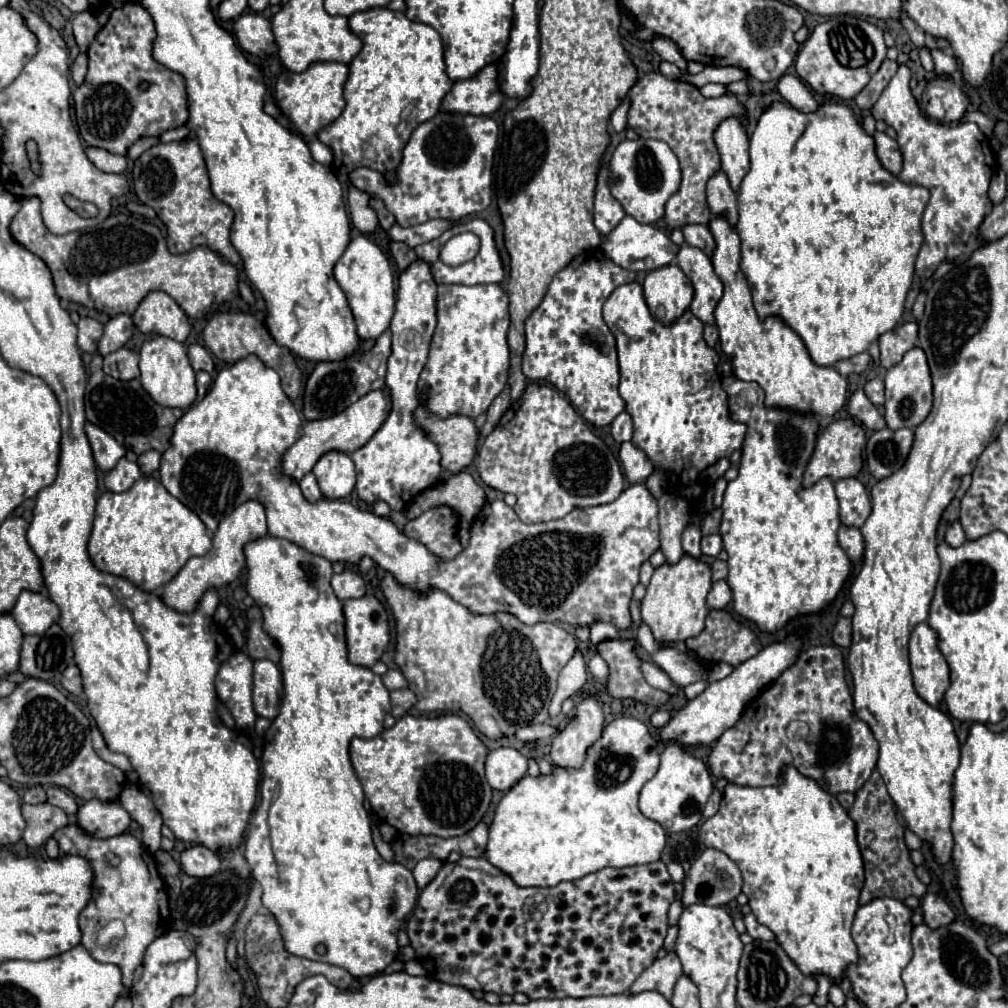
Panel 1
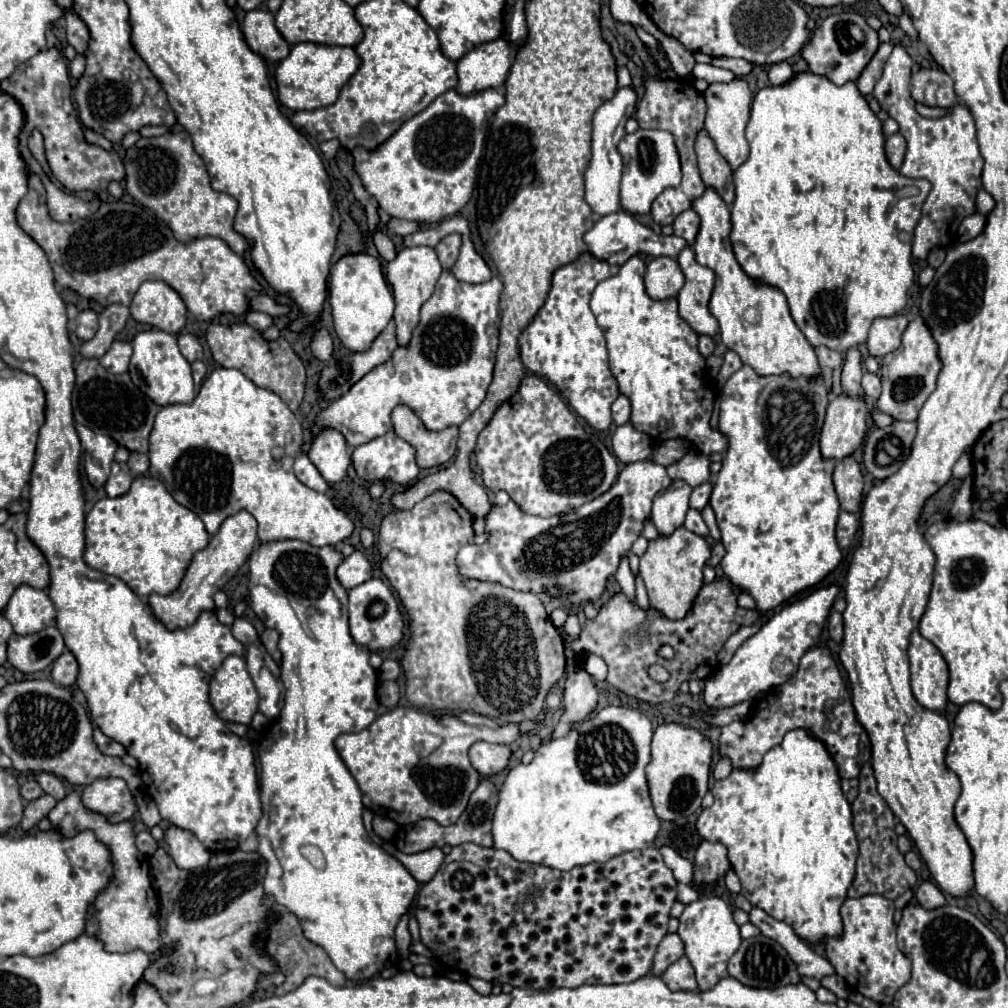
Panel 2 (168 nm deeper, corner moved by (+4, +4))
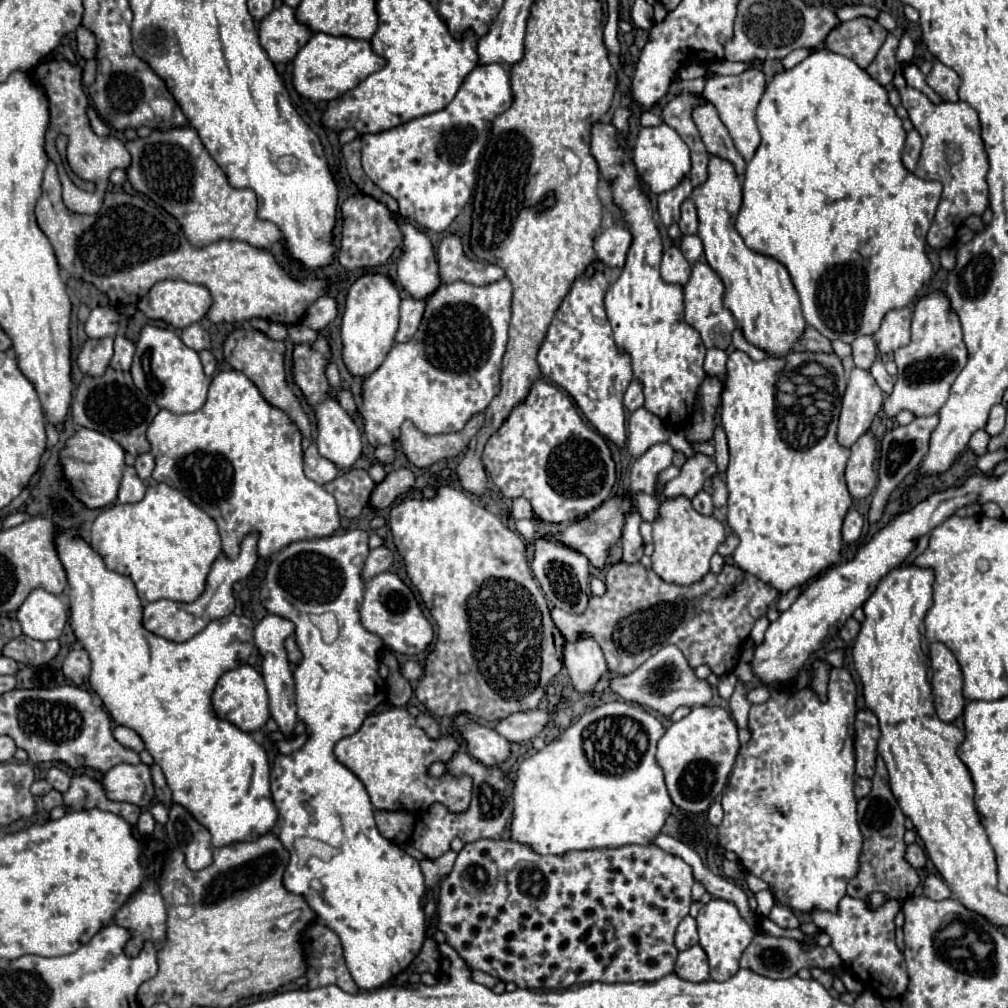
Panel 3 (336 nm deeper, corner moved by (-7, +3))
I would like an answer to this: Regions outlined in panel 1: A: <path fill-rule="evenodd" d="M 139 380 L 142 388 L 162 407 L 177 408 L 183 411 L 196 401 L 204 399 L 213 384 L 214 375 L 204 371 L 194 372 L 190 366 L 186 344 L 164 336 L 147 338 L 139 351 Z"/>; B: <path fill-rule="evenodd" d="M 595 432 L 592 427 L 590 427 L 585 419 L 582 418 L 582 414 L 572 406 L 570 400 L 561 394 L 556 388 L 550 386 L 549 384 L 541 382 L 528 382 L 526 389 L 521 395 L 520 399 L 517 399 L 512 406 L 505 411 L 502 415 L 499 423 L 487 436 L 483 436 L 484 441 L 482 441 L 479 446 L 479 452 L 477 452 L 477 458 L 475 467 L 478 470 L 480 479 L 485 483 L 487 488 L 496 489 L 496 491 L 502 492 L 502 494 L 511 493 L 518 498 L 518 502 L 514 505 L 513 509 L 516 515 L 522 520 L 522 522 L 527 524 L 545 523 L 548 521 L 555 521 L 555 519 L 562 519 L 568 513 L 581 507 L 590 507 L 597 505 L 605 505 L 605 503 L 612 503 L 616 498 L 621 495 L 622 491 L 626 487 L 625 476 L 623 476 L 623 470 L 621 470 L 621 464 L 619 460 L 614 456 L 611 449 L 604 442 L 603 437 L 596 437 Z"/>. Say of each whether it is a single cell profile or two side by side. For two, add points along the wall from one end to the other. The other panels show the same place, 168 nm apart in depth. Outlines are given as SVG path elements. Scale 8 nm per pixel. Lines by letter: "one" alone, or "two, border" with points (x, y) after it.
A: two, border (195, 372), (195, 386), (197, 400)
B: one

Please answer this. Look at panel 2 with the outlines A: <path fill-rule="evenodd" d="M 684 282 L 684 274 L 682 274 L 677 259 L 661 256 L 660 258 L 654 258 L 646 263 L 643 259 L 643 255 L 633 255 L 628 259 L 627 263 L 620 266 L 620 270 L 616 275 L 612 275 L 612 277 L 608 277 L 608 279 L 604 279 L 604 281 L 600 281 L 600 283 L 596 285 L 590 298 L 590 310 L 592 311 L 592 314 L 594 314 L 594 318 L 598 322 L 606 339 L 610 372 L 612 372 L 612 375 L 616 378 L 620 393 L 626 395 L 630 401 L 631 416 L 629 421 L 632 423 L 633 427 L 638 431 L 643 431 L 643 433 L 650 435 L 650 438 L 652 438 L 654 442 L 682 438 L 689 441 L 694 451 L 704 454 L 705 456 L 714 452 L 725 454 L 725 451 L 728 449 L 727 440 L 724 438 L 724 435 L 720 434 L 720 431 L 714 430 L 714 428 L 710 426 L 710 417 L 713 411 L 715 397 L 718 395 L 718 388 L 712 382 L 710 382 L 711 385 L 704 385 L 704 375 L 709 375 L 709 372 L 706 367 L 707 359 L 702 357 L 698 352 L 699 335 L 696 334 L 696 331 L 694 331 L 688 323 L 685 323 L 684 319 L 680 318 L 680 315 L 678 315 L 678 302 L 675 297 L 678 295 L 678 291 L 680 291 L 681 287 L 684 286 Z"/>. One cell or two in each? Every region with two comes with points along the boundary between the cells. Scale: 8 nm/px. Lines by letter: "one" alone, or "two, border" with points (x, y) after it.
A: two, border (647, 263), (643, 276), (645, 291), (653, 298), (674, 298)

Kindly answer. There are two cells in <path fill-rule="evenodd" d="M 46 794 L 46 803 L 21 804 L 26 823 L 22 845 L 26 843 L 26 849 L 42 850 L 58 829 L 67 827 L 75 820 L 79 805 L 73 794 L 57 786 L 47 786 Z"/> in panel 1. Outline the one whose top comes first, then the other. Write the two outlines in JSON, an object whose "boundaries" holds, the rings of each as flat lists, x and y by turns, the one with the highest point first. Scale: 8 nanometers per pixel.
{"boundaries":[[[57,786,46,787,47,802,56,807,60,807,68,815,72,821,75,820,75,815,78,811,79,805,74,799,73,794,69,794,67,790]],[[48,802,39,805,22,803,21,812,26,823,22,838,22,845,26,843,26,849,42,850,58,829,73,823,63,809]]]}

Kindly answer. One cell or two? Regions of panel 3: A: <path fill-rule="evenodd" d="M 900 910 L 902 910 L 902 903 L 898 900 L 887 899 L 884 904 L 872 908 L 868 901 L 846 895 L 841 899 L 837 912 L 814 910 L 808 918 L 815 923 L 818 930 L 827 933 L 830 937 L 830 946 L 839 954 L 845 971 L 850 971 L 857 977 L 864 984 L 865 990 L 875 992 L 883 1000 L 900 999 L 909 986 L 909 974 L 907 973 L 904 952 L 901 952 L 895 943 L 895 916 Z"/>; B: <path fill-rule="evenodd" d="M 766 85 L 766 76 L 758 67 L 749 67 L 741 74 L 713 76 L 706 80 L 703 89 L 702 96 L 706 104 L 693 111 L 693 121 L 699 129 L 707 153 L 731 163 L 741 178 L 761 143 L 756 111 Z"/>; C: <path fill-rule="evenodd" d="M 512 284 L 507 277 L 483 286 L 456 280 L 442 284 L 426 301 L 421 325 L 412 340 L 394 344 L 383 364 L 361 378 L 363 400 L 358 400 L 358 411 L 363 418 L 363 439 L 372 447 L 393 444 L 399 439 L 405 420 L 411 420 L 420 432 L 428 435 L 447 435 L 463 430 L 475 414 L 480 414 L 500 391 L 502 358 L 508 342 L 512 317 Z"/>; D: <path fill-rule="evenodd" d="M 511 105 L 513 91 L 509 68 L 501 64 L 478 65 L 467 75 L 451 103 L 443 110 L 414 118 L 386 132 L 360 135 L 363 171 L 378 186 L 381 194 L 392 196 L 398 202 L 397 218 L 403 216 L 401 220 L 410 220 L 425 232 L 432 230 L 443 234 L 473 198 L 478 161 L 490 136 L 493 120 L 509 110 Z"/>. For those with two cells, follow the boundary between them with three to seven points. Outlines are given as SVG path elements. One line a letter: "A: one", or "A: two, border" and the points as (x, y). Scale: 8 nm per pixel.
A: one
B: two, border (706, 102), (708, 101), (716, 110), (718, 118), (728, 131), (736, 151), (746, 163)
C: one
D: one

